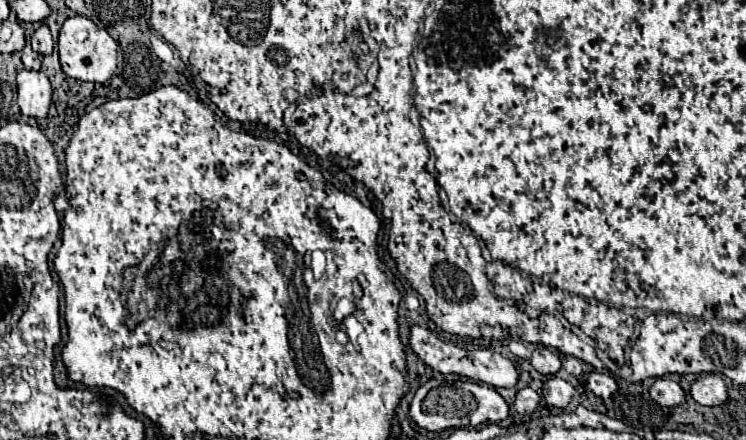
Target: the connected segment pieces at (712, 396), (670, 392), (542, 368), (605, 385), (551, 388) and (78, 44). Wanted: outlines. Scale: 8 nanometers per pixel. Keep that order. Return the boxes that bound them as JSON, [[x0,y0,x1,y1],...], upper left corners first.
[[690,373,728,405],[650,377,684,407],[530,345,560,375],[586,371,618,399],[544,377,574,407],[58,15,116,83]]

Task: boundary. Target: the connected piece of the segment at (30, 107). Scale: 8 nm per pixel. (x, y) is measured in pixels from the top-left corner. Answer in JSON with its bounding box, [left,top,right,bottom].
[18,71,52,117]

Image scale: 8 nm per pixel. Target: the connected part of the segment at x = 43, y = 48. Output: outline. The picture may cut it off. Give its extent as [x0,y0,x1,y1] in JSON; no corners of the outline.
[30,23,52,55]

